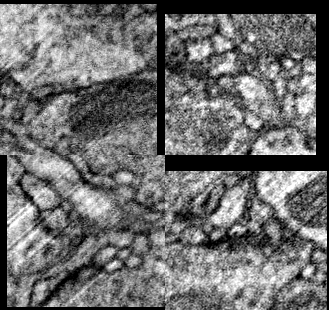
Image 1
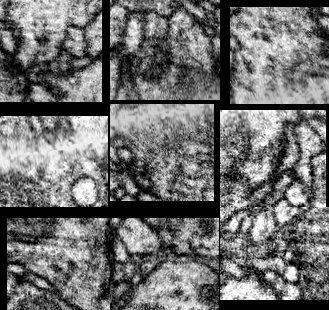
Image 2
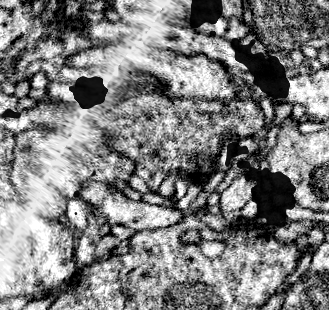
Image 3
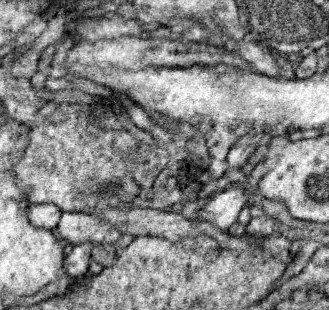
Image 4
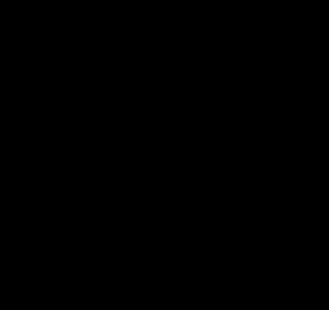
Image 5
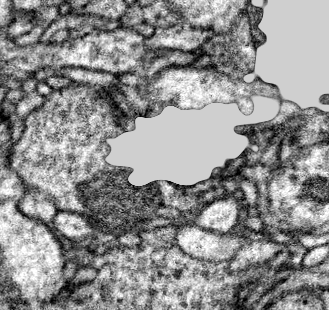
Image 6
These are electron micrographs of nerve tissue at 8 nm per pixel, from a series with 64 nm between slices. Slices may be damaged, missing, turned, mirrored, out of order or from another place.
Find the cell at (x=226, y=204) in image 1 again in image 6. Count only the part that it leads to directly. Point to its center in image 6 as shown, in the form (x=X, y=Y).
(x=220, y=216)

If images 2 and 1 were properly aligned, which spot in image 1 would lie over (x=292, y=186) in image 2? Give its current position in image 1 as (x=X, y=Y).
(x=187, y=50)

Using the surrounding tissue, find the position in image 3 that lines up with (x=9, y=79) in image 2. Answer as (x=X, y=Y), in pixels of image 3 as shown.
(x=84, y=280)

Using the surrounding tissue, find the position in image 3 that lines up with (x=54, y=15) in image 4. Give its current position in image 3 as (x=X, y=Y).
(x=46, y=20)

